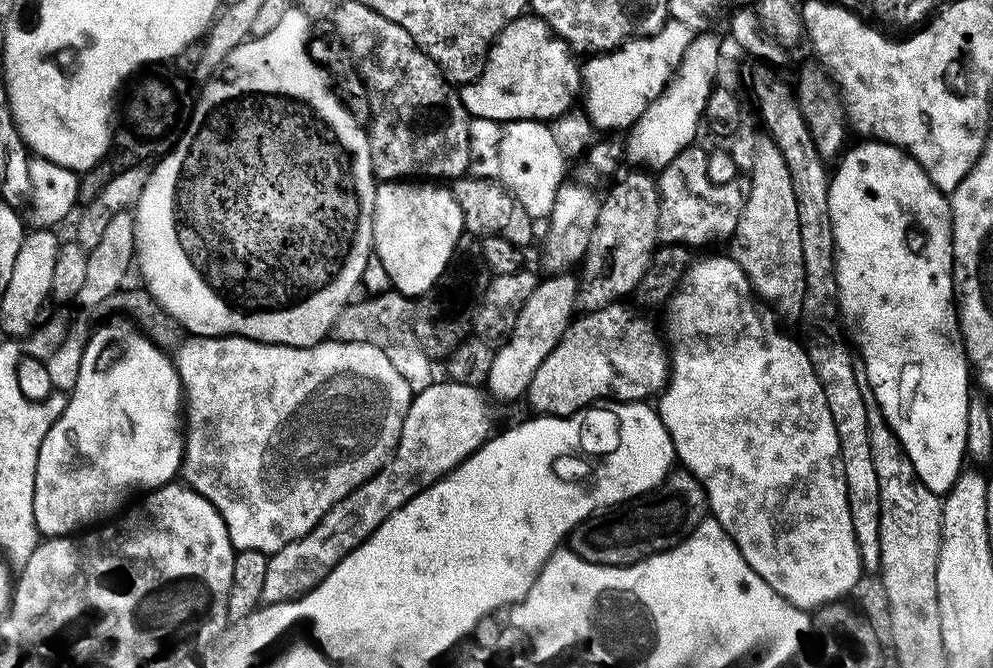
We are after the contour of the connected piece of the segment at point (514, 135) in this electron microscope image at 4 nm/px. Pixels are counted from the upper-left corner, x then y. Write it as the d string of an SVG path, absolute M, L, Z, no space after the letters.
M509 120L500 129L499 179L511 192L518 204L521 204L534 218L547 218L552 214L554 198L560 185L566 179L564 164L566 157L558 150L554 142L551 127L543 120Z

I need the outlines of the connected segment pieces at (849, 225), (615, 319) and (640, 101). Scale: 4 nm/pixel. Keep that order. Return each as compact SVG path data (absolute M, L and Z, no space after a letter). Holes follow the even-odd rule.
M871 138L860 143L864 144L849 147L840 156L836 172L834 168L828 182L828 221L832 223L839 305L850 328L852 323L862 372L867 387L869 384L876 395L875 407L904 447L904 455L920 481L927 484L930 491L946 494L966 464L970 393L970 361L964 351L958 308L954 303L952 206L949 197L934 186L913 156L892 144ZM868 302L876 302L876 358L866 358L868 344L872 344L872 336L868 336L868 328L864 328Z
M608 302L603 306L596 306L593 312L588 312L585 316L580 316L576 321L569 323L565 327L562 338L554 346L554 350L550 350L550 354L546 354L546 358L542 362L542 366L538 366L534 370L531 378L529 378L526 385L526 398L528 396L528 404L533 409L533 413L539 414L541 416L569 416L574 414L579 408L587 408L589 406L595 405L597 402L604 402L604 400L609 396L609 401L612 402L644 402L649 398L647 396L655 397L657 393L661 391L669 383L670 380L670 352L666 347L666 340L660 337L660 332L647 320L644 316L639 316L636 312L631 312L627 308L627 303L624 302Z
M667 28L653 37L637 37L620 49L587 59L588 65L585 63L582 68L582 108L597 129L630 129L647 106L661 95L672 74L664 48L672 48L672 34Z

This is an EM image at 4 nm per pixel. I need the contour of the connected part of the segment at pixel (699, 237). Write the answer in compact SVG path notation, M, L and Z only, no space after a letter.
M699 146L688 147L668 166L658 172L658 187L660 190L660 217L658 218L658 230L656 231L659 243L683 244L712 244L715 240L727 241L736 231L740 215L744 209L746 199L745 189L739 188L739 183L715 184L708 176L708 152Z

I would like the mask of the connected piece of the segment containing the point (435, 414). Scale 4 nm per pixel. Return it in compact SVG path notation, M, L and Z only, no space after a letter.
M434 382L426 390L413 395L412 405L408 407L408 413L402 422L400 440L392 452L392 457L384 463L379 472L356 487L349 496L342 498L342 502L335 504L318 522L318 526L310 530L310 534L282 546L282 550L268 556L266 582L262 582L264 604L281 604L287 600L296 600L299 596L306 595L312 588L316 588L328 577L330 570L334 570L334 566L338 566L338 562L342 562L342 558L346 558L346 554L350 554L363 540L370 538L370 534L374 534L374 530L378 530L381 522L390 518L394 510L410 502L410 498L417 496L420 489L429 488L433 482L458 467L465 458L472 455L485 440L489 439L488 416L484 413L485 393L475 384L443 383Z

